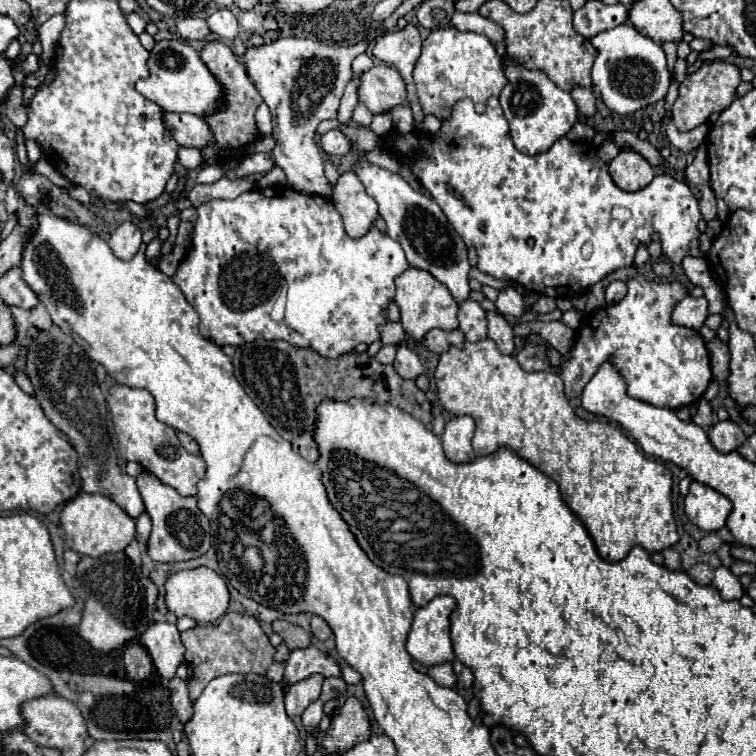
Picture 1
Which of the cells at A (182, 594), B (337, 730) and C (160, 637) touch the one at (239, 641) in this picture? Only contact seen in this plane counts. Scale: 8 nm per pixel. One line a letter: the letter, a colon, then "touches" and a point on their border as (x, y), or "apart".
A: touches (212, 622)
B: apart
C: touches (183, 647)

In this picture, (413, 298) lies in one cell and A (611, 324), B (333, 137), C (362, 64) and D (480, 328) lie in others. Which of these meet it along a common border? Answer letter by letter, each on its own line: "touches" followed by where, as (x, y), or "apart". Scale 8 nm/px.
A: apart
B: apart
C: apart
D: touches (456, 316)

